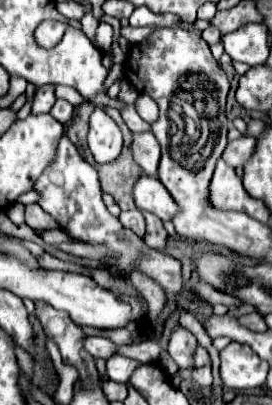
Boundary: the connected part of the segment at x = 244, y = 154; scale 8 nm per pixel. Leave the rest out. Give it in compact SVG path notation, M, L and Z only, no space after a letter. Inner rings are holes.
M240 137L236 141L230 141L224 149L224 159L232 167L242 167L256 151L256 139L254 137Z

